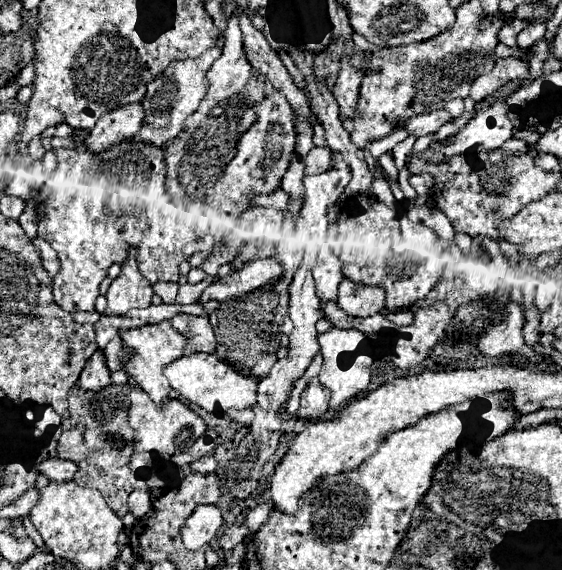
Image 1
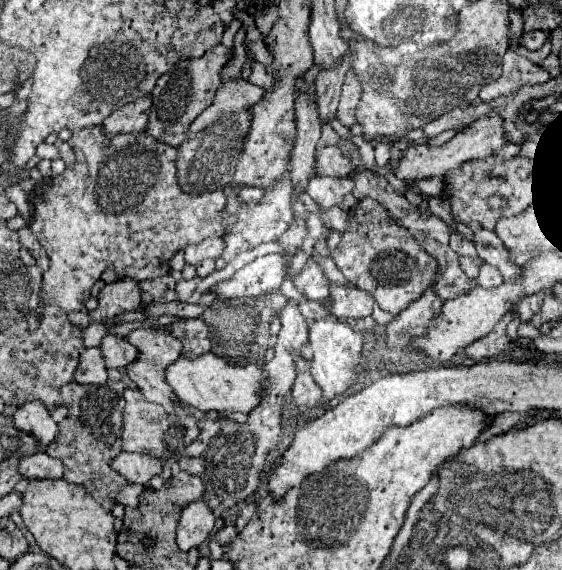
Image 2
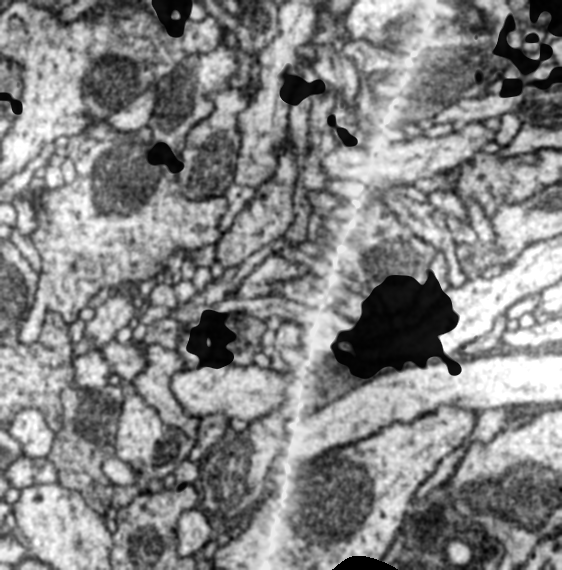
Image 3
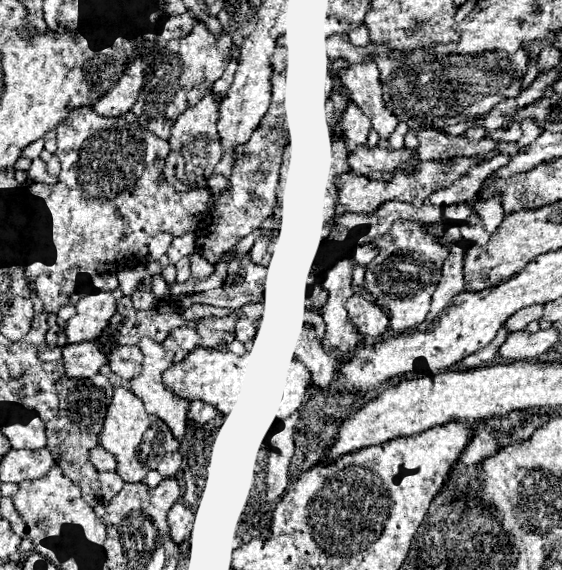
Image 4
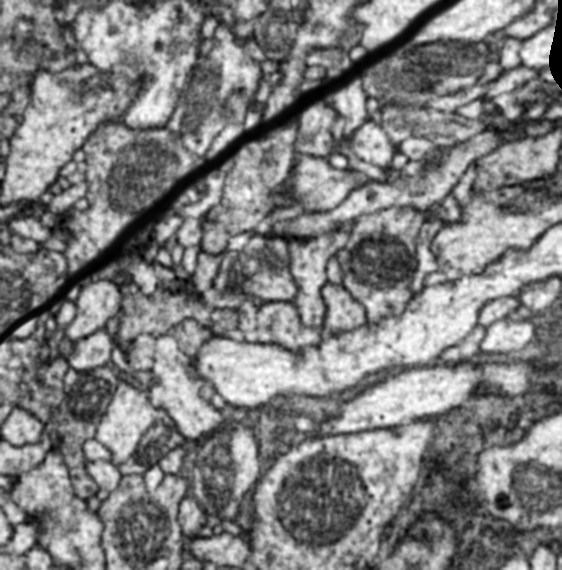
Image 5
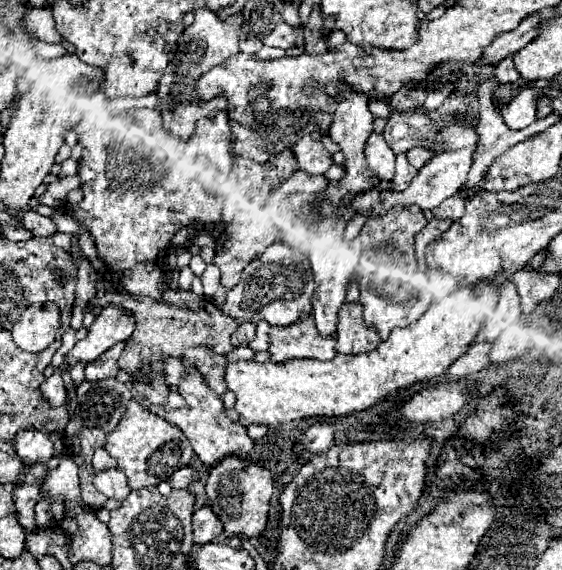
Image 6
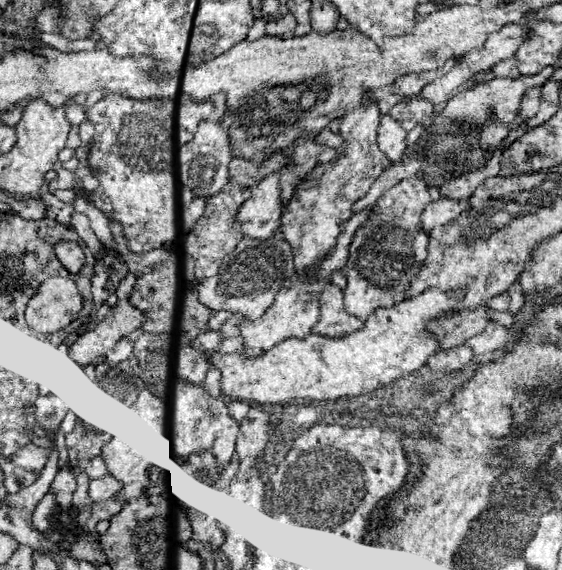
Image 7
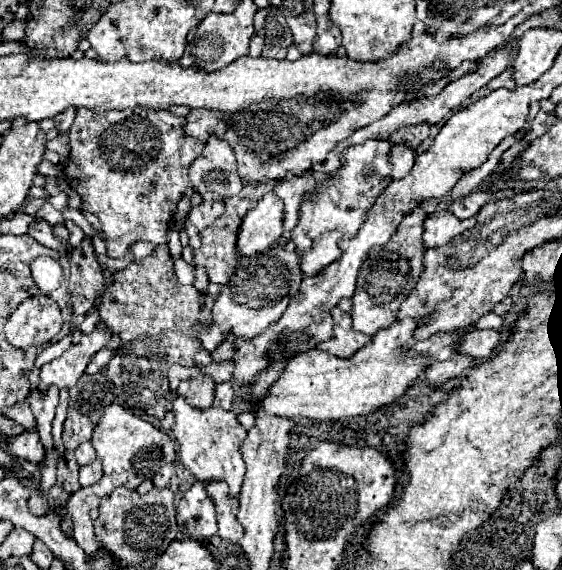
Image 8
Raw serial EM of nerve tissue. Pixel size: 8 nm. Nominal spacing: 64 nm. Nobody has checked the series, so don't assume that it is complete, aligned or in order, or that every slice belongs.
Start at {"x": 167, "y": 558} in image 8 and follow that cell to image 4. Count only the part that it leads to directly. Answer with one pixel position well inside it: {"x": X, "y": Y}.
{"x": 343, "y": 531}

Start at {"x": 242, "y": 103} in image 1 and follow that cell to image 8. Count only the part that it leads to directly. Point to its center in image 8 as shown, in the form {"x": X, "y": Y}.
{"x": 215, "y": 174}

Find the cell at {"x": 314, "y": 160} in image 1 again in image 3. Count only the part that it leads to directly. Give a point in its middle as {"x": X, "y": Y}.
{"x": 347, "y": 162}

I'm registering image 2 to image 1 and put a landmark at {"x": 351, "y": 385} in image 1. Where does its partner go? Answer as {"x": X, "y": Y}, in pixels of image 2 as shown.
{"x": 344, "y": 383}

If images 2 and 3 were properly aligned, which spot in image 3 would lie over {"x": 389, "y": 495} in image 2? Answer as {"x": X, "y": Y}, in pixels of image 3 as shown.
{"x": 391, "y": 488}

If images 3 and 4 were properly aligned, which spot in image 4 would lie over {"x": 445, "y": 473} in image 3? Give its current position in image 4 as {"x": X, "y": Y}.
{"x": 457, "y": 482}

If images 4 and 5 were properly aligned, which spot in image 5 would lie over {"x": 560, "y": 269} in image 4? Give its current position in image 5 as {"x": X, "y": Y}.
{"x": 537, "y": 257}

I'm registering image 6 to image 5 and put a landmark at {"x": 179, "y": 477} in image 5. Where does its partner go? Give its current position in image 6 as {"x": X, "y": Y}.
{"x": 194, "y": 490}

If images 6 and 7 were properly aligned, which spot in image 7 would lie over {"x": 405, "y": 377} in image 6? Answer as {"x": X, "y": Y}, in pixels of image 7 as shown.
{"x": 391, "y": 361}

